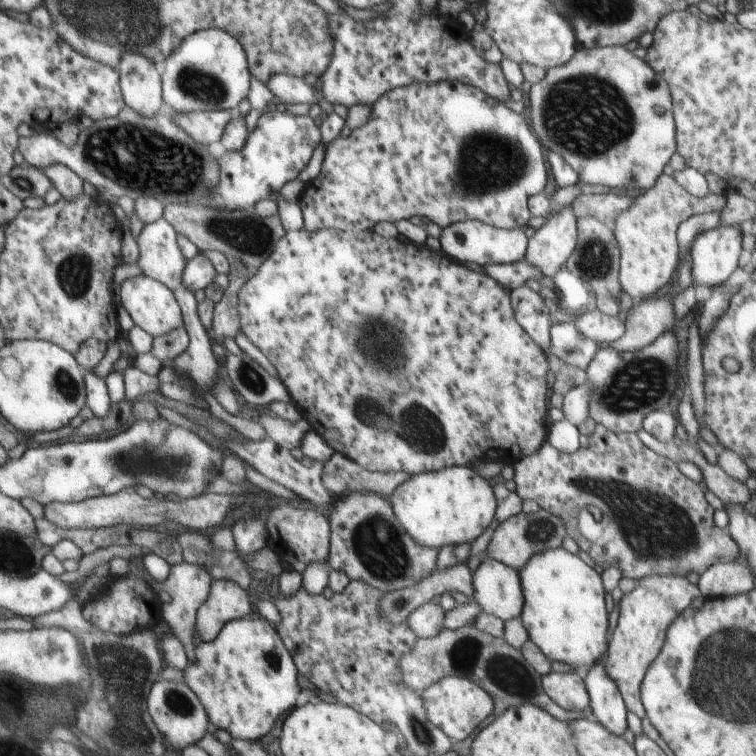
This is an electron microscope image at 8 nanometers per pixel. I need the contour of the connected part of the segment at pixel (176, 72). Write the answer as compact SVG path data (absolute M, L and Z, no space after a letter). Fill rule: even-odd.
M206 28L189 34L160 64L163 101L178 113L229 110L248 96L251 74L245 47L227 30Z

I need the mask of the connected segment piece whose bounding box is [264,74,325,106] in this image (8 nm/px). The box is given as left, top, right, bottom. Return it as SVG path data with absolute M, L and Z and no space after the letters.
M274 74L267 83L264 83L273 96L280 98L283 104L304 103L312 106L315 103L324 103L320 93L314 94L314 87L304 82L304 79L289 74Z

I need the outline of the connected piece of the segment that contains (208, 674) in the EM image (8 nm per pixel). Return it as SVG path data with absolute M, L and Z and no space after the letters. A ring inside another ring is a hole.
M248 616L231 620L222 627L220 634L217 634L213 641L198 640L195 653L196 665L192 664L184 670L183 681L198 696L210 725L216 730L228 731L234 739L260 741L272 730L274 722L284 712L294 708L301 692L299 670L276 628L268 624L265 618Z

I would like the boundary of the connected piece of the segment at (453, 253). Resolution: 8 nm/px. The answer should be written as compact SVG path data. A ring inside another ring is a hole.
M468 219L464 222L457 222L442 229L439 241L441 242L441 251L448 257L452 258L458 263L472 263L479 267L486 267L493 264L512 264L524 260L527 251L527 244L529 239L526 237L525 228L518 227L517 229L501 229L485 222Z

